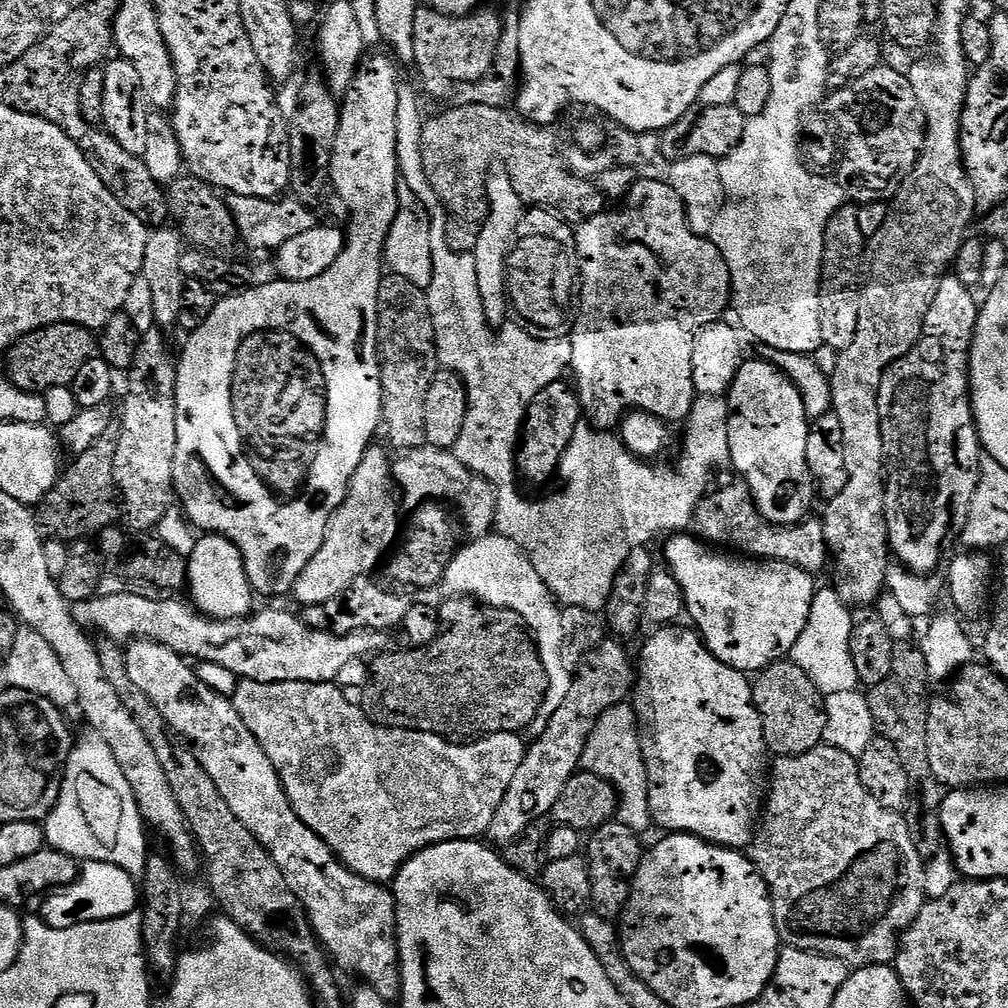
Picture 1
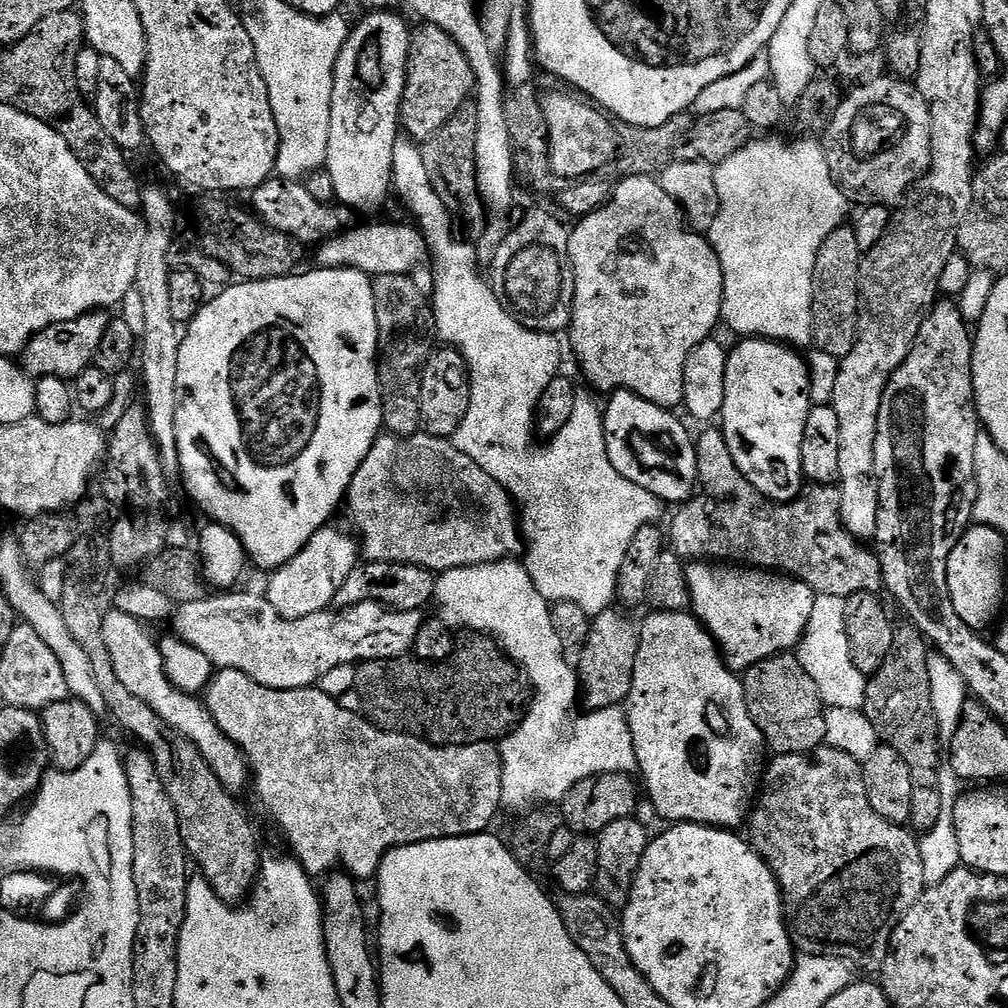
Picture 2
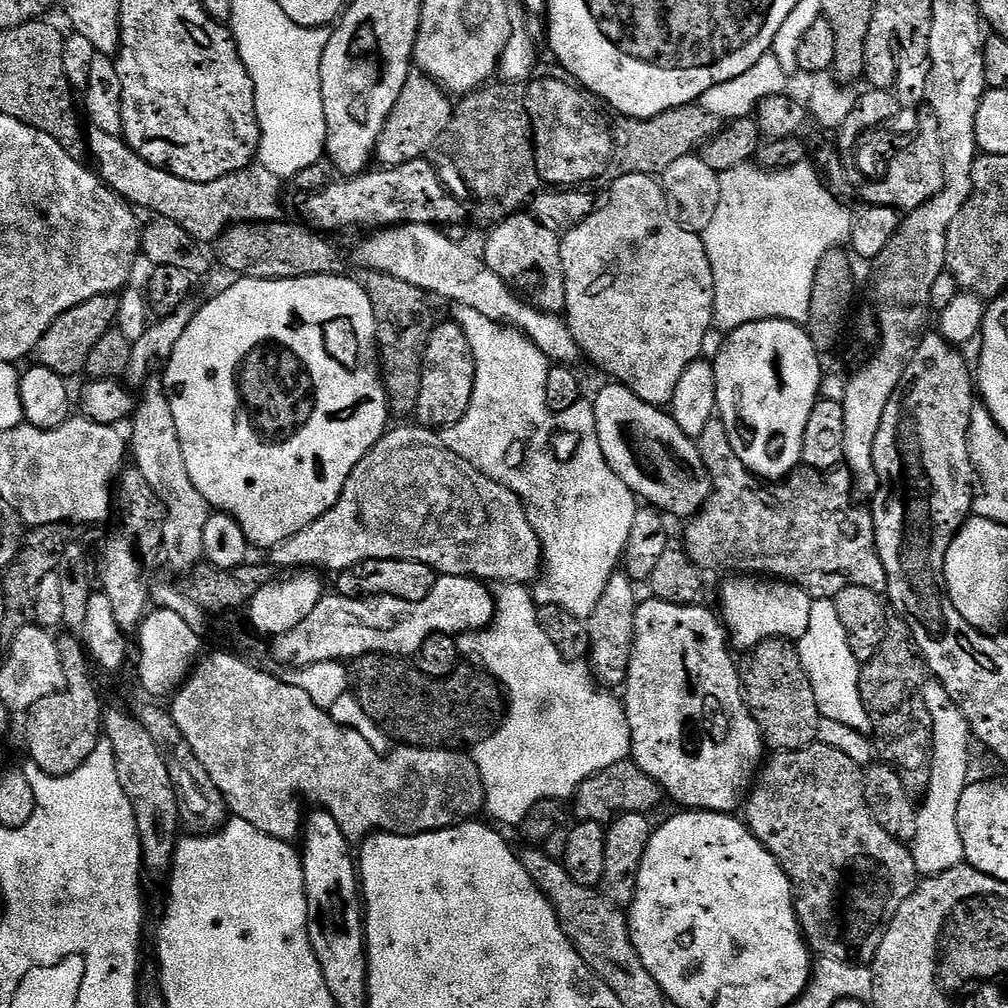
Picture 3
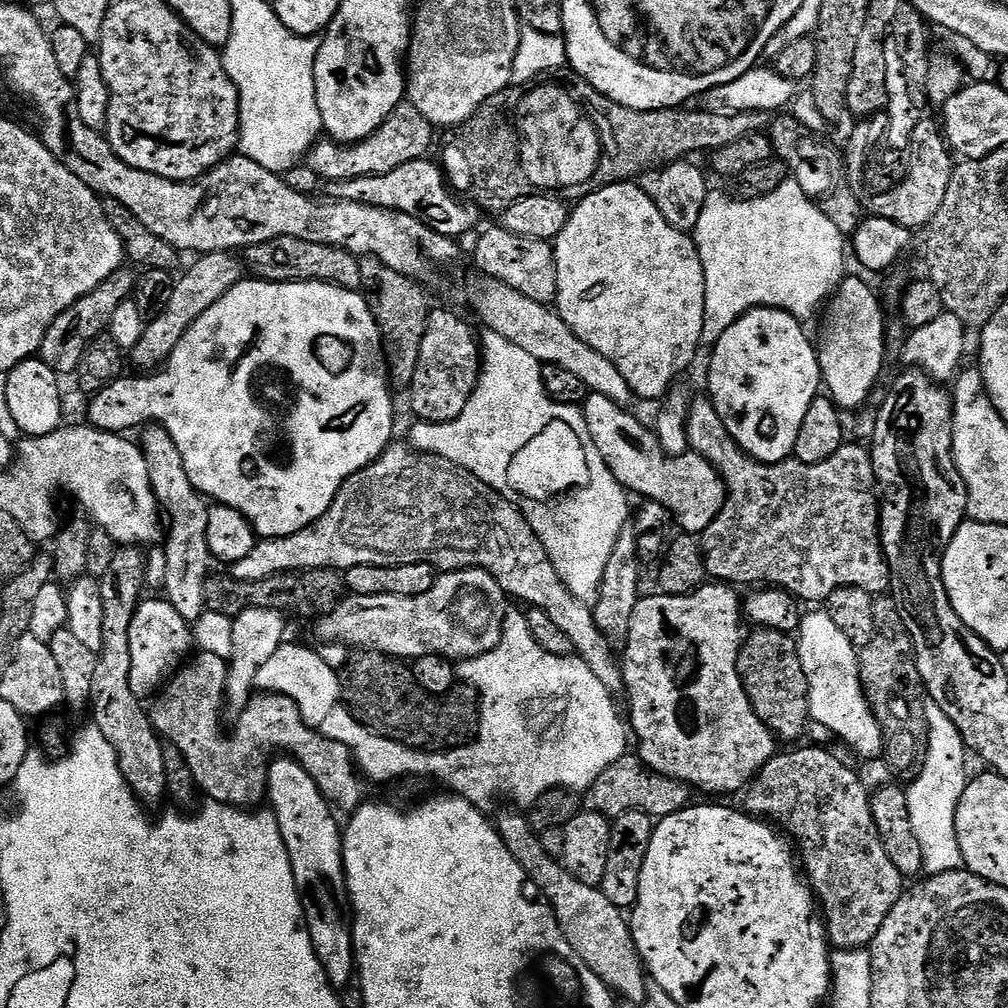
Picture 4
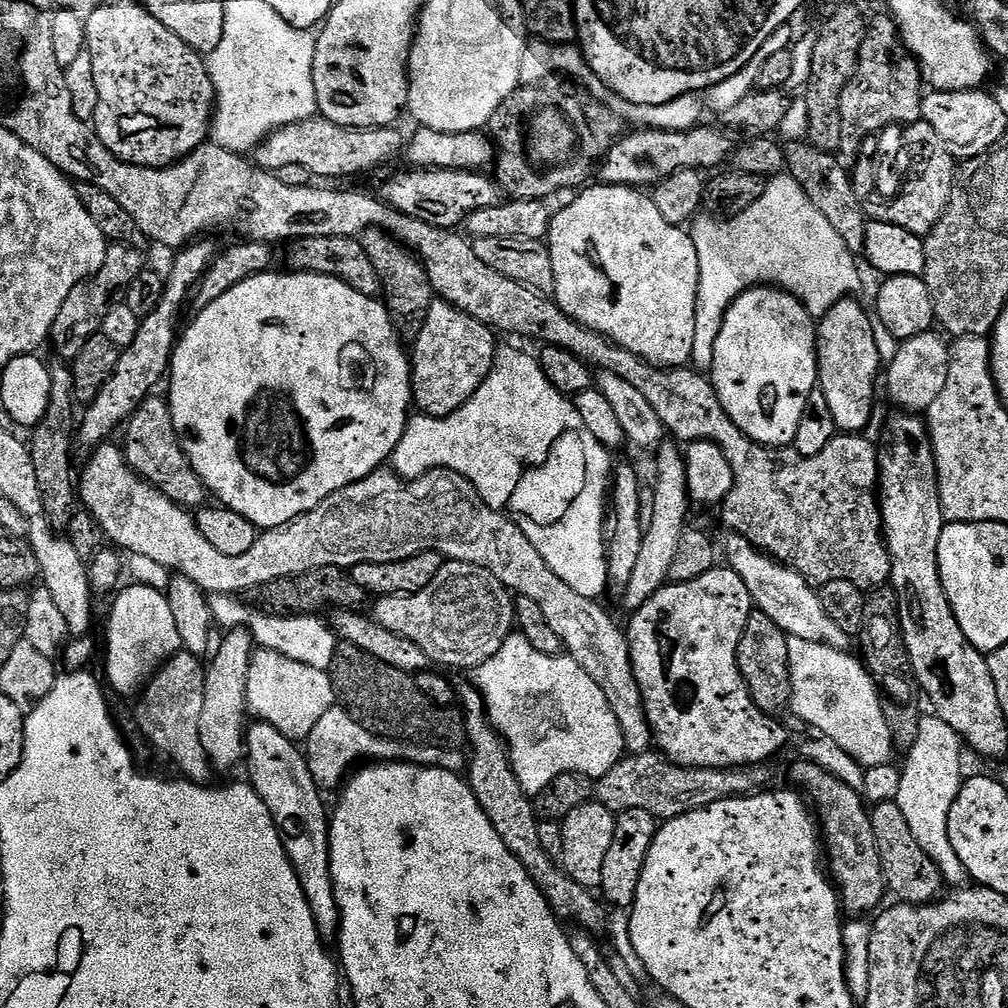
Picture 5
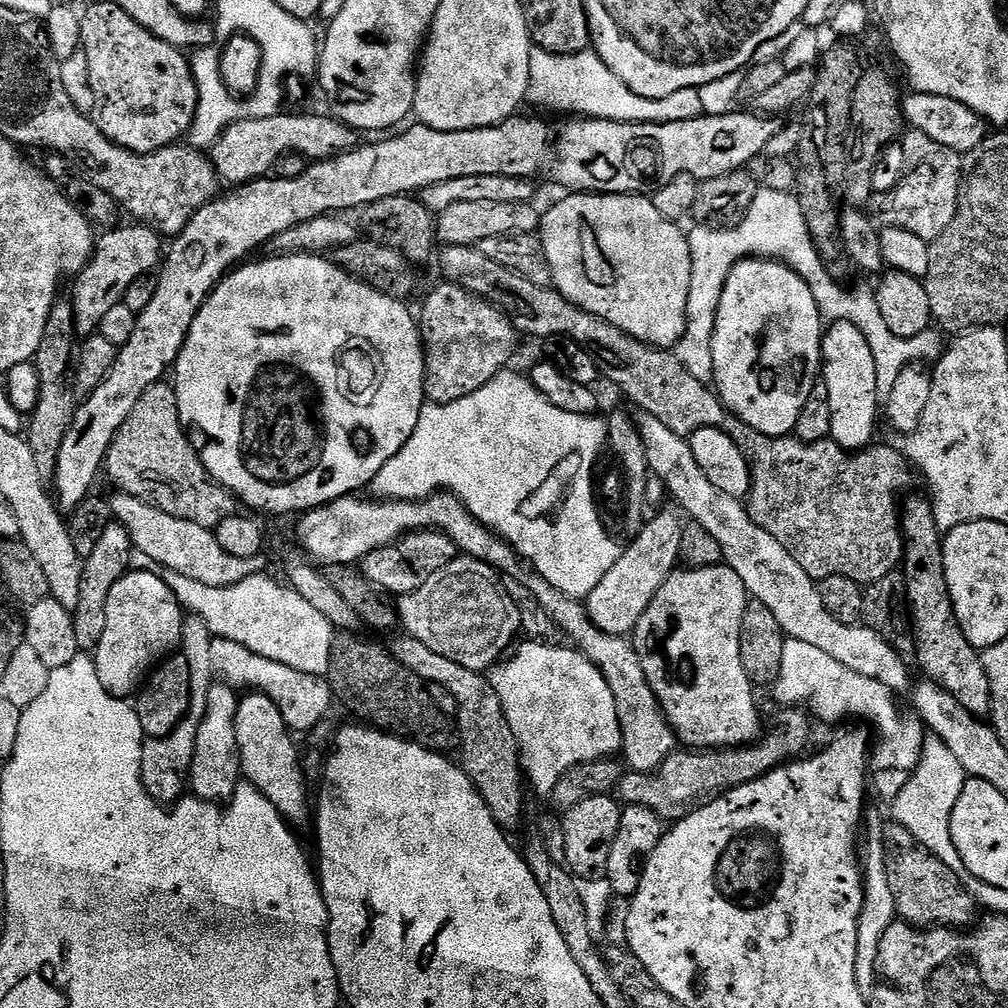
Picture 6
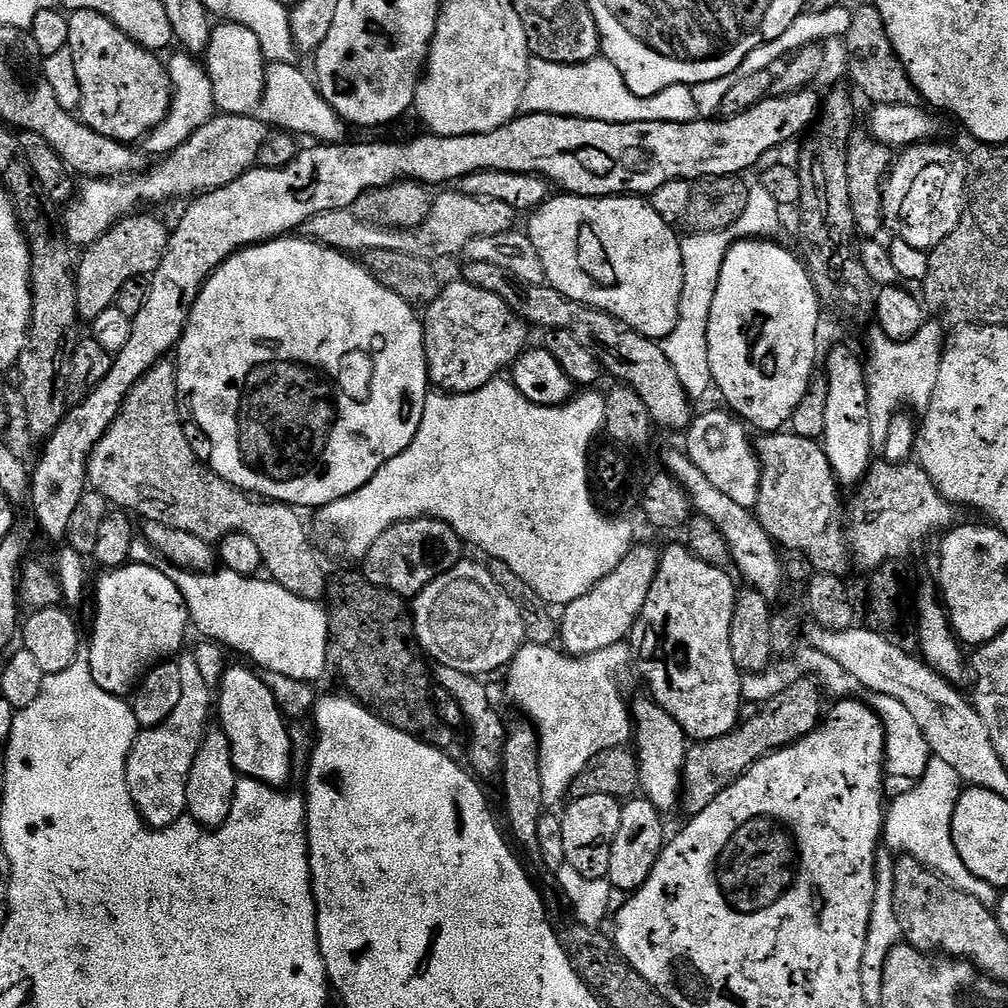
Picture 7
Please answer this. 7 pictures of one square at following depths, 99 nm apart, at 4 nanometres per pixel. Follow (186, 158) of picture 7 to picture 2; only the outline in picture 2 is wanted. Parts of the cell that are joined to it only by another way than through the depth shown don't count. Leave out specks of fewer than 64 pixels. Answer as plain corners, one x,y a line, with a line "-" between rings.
427,22
421,23
419,26
421,28
417,32
415,29
411,33
408,46
408,77
400,102
400,123
403,131
411,139
423,142
429,140
438,130
442,130
445,122
455,116
459,108
470,100
476,86
476,79
466,54
458,47
456,40
450,38
450,34
446,34
438,26

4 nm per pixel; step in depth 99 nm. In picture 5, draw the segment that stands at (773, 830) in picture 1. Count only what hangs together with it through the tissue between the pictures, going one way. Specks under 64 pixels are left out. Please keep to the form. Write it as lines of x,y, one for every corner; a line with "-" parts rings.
800,760
793,766
792,780
797,784
793,785
807,793
810,800
812,795
813,805
816,803
820,807
818,820
826,841
826,864
828,860
827,867
838,889
843,911
852,912
848,914
856,918
868,914
864,912
875,913
885,903
886,885
878,846
874,842
874,826
864,796
856,788
852,789
846,781
839,780
834,773
827,772
822,765
811,764
808,760

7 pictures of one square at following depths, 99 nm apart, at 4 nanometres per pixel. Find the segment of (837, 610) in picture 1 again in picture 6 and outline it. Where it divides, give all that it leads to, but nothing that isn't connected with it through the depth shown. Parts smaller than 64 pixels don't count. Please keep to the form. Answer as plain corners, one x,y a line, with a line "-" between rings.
785,639
782,646
782,666
770,692
780,706
806,706
817,721
839,725
848,722
851,716
869,720
874,733
874,747
870,752
870,764
875,771
904,770
911,774
918,766
926,729
915,715
903,716
896,705
897,697
882,682
866,678
842,662
834,662
830,654
825,654
806,642

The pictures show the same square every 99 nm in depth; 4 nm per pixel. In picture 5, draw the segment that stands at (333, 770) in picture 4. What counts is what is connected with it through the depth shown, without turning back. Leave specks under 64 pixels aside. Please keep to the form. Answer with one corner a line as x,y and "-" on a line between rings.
183,650
171,656
139,693
136,704
136,724
140,732
160,752
165,752
180,767
185,781
207,785
214,775
212,761
200,741
200,715
204,697
206,664
193,652

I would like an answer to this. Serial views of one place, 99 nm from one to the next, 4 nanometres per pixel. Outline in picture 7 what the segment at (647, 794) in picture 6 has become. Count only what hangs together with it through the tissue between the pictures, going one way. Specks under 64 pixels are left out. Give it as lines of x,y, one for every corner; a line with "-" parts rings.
797,678
789,684
785,692
778,694
759,710
753,711
756,713
754,713
749,720
747,717
747,719
730,734
726,734
720,738
714,738
713,740
701,740
693,743
688,749
688,757
684,763
682,773
683,811
688,811
687,815
689,817
697,816
699,812
706,810
706,806
710,806
710,802
714,802
714,798
718,798
718,794
720,794
726,786
732,784
739,776
742,776
749,766
756,764
757,761
764,756
768,756
771,752
778,752
788,744
795,744
797,740
808,736
822,720
820,696
822,697
822,688
815,679

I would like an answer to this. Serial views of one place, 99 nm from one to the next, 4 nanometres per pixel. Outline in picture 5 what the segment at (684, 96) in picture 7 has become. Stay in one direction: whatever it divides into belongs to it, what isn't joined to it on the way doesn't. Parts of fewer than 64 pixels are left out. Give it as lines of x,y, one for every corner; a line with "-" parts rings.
543,42
529,43
527,50
522,54
521,85
539,84
542,78
556,73
569,77
573,81
579,81
592,92
594,98
606,101
609,107
614,109
626,122
644,130
688,132
691,128
697,127
703,121
700,119
703,118
704,114
706,115
705,97
699,92
687,92
670,102
662,102
661,104
631,104
618,95
610,95
607,86
592,72
592,68
585,60
583,51
579,47
566,44
545,44

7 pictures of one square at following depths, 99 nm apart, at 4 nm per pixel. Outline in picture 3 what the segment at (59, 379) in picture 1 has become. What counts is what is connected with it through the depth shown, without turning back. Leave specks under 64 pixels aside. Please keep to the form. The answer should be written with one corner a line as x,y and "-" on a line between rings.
119,295
95,296
59,316
48,327
46,334
42,334
34,353
35,363
65,378
81,375
86,366
86,358
90,358
90,350
94,350
98,338
102,338
102,334
113,331
118,318
119,305

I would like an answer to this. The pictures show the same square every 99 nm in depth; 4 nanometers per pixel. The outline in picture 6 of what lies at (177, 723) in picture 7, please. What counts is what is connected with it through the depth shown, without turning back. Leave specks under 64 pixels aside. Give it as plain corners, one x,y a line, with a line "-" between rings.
185,615
182,626
182,655
190,666
190,690
192,697
188,703
188,712
179,726
169,736
148,738
144,741
142,750
142,762
140,763
140,780
146,786
146,790
159,804
171,806
185,795
190,784
192,759
194,758
194,746
198,738
198,726
206,714
206,702
214,683
214,673
210,664
210,646
213,634
207,628
206,622
199,617

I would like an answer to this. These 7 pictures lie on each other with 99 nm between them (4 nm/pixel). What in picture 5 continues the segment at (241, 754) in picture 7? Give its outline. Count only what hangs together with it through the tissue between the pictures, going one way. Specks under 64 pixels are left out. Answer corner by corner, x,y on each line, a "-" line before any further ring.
256,722
246,732
246,765
252,788
266,802
272,812
280,840
286,854
298,874
306,900
310,902
310,914
314,914
320,939
335,941
340,930
340,907
330,874
330,812
324,809
321,789
317,788
308,769
303,751
295,743
268,723

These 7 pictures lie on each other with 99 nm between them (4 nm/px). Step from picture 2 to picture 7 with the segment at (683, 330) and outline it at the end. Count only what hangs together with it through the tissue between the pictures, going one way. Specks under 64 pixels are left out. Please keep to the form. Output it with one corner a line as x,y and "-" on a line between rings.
625,194
623,196
556,195
545,200
539,208
535,209
527,217
527,220
529,220
526,234
534,242
534,250
538,250
538,258
542,258
542,266
548,275
547,283
574,302
608,312
626,326
630,326
639,336
645,336
646,339
657,342
663,341
664,337
672,333
674,326
680,320
680,299
682,298
682,286
684,285
684,259
680,249
682,240
679,235
676,237
676,232
672,229
675,227
669,221
664,220
662,214
658,214
658,210
654,210
647,199
637,198
632,194

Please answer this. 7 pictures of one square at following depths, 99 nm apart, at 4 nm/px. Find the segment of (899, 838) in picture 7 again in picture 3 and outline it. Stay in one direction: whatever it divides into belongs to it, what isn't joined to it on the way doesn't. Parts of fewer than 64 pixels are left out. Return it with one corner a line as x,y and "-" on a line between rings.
934,678
925,679
926,710
932,719
932,769
926,778
926,795
919,805
916,817
918,830
910,842
917,873
927,878
946,870
954,870
965,863
962,834
958,834
958,802
962,790
970,783
968,777
968,740
970,729
966,718
946,690

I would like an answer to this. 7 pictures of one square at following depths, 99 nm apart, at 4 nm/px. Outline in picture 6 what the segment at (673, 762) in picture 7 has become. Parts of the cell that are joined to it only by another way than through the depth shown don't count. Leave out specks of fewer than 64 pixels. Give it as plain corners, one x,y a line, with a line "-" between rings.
529,575
528,588
531,599
545,612
547,619
555,624
561,633
568,635
573,645
587,658
600,667
600,673
606,678
610,690
614,694
614,702
620,719
622,730
622,760
633,772
656,772
666,762
666,758
677,747
678,741
672,731
666,714
660,708
658,698
650,690
646,682
646,674
642,674
642,662
638,662
638,654
631,643
623,636
611,636
598,630
588,617
588,609
579,600
562,594
550,582
541,576

